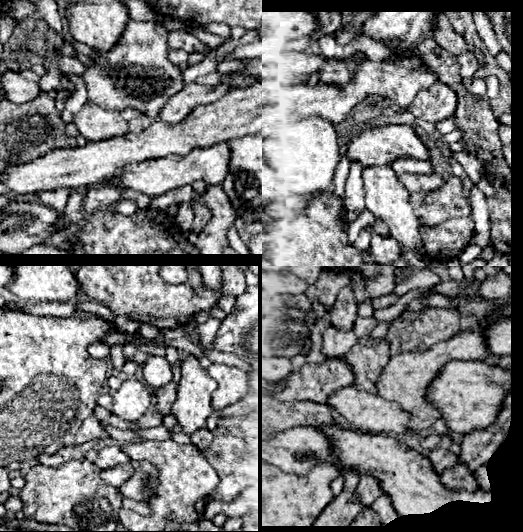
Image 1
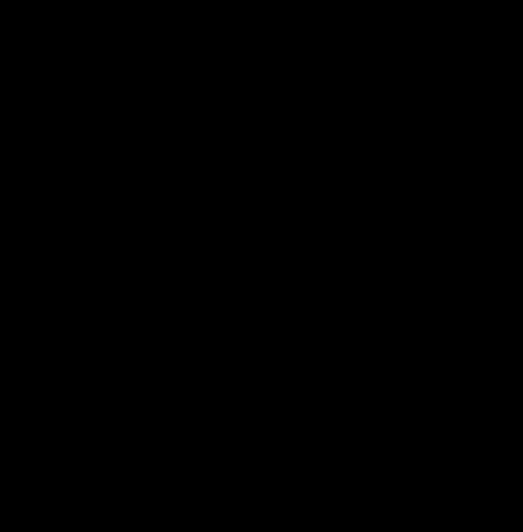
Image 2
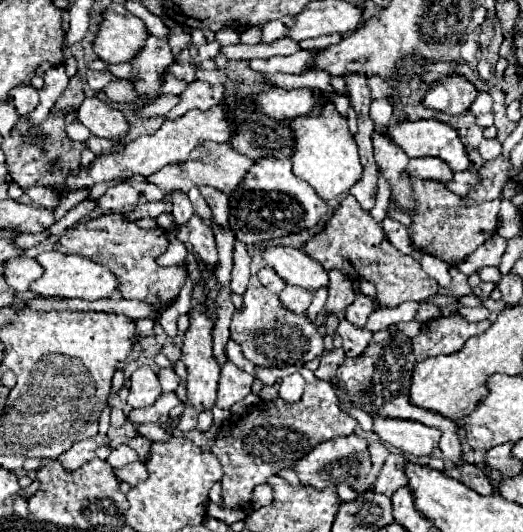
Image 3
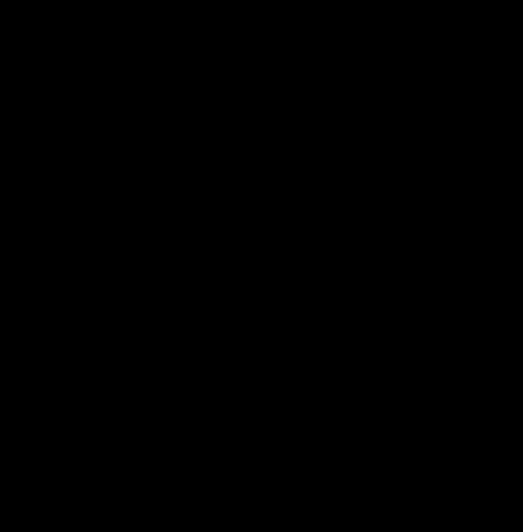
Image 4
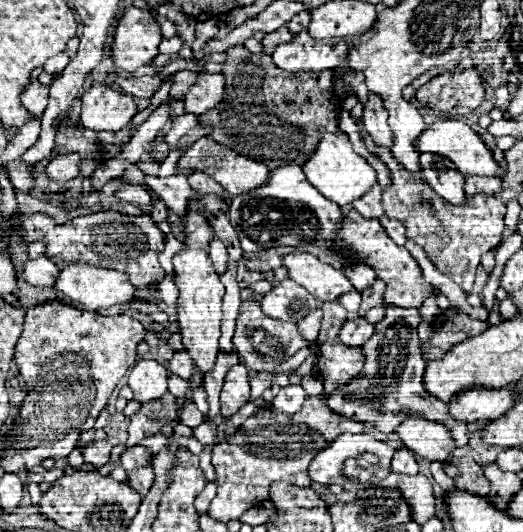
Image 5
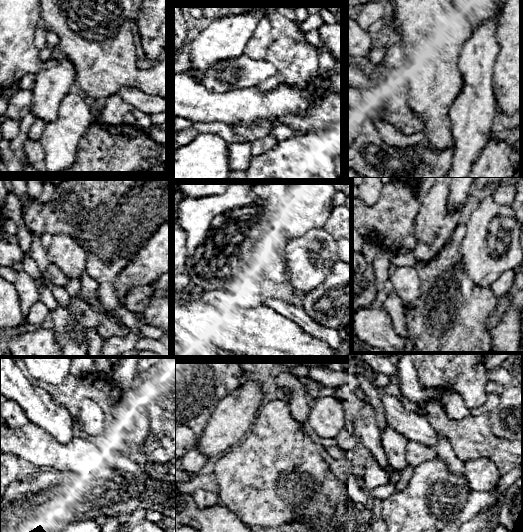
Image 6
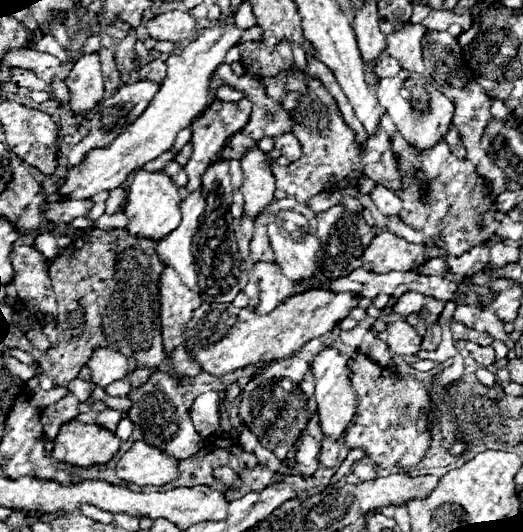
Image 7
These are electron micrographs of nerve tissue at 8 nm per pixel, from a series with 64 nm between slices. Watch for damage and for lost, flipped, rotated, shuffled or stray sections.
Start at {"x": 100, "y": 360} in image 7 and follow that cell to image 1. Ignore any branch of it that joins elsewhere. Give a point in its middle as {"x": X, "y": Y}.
{"x": 175, "y": 113}

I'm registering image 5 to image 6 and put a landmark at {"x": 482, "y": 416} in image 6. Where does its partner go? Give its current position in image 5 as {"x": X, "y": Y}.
{"x": 202, "y": 528}

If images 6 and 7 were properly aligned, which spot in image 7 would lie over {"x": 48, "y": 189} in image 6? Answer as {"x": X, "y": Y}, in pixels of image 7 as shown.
{"x": 53, "y": 333}

